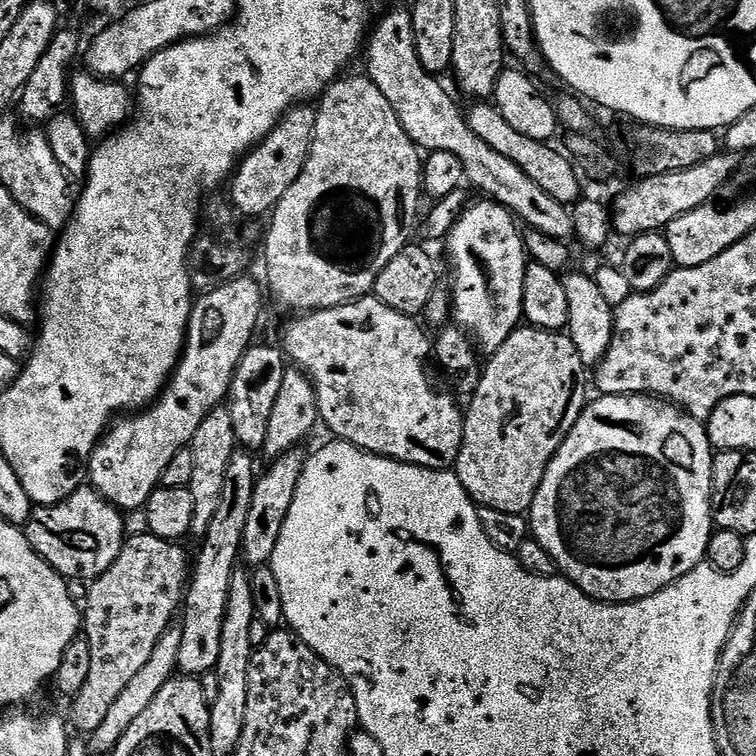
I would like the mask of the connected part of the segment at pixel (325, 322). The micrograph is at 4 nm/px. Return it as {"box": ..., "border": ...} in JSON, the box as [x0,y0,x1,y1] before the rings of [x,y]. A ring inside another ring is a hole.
{"box":[282,294,464,470],"border":[[[369,294],[363,300],[351,300],[349,304],[292,318],[284,328],[282,351],[311,380],[320,420],[335,439],[345,440],[387,460],[448,470],[455,465],[462,446],[464,412],[450,397],[432,389],[424,369],[424,363],[430,360],[430,336],[428,338],[416,323],[413,317],[390,310],[390,306]]]}

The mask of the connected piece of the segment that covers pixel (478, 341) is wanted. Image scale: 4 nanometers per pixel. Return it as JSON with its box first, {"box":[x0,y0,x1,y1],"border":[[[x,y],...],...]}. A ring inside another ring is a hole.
{"box":[446,198,530,354],"border":[[[487,198],[481,201],[465,207],[446,237],[448,260],[452,263],[450,312],[472,344],[481,353],[491,354],[521,323],[522,286],[530,260],[524,257],[524,240],[512,213]]]}

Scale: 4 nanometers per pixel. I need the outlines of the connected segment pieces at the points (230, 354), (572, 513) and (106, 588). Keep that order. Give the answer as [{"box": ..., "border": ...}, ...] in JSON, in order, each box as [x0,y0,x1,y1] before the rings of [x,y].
[{"box":[86,274,265,513],"border":[[[238,274],[230,282],[219,284],[217,288],[210,288],[203,293],[193,303],[188,319],[188,331],[184,333],[184,350],[164,391],[147,408],[117,419],[100,437],[86,465],[86,476],[87,479],[88,476],[92,479],[89,480],[91,487],[115,508],[125,513],[132,512],[135,508],[136,511],[143,509],[152,491],[160,487],[162,470],[166,470],[170,458],[174,458],[178,450],[188,448],[194,438],[194,430],[198,430],[198,426],[202,424],[202,418],[206,418],[206,414],[225,403],[238,362],[253,343],[252,335],[260,324],[260,311],[264,308],[265,296],[262,288],[261,292],[248,274]]]},{"box":[530,394,714,604],"border":[[[637,394],[634,396],[597,395],[595,399],[596,400],[589,399],[587,403],[585,403],[584,409],[580,412],[580,416],[568,432],[568,437],[564,439],[562,446],[557,450],[554,454],[554,458],[548,464],[546,474],[542,478],[542,482],[538,486],[538,490],[532,499],[530,509],[530,532],[534,539],[544,547],[546,554],[550,554],[550,558],[556,563],[557,569],[559,569],[567,579],[571,580],[572,583],[577,584],[591,600],[600,600],[604,604],[629,604],[635,600],[646,598],[650,594],[658,594],[658,590],[662,590],[666,586],[673,584],[678,578],[690,574],[690,570],[694,570],[698,567],[705,557],[707,557],[708,543],[714,531],[712,522],[712,462],[714,459],[714,449],[712,443],[708,440],[708,429],[701,421],[695,420],[695,418],[689,416],[683,408],[678,408],[675,404],[667,400],[661,400],[658,396],[650,396],[647,394]]]},{"box":[70,534,190,734],"border":[[[151,534],[143,535],[129,535],[125,539],[124,549],[118,554],[114,566],[110,566],[110,570],[106,570],[87,585],[88,597],[82,600],[82,636],[90,646],[90,674],[79,694],[71,697],[70,724],[75,731],[77,728],[84,734],[90,734],[98,730],[98,726],[102,726],[102,721],[118,694],[122,694],[126,685],[138,675],[138,670],[146,666],[150,654],[154,654],[154,646],[158,646],[158,638],[162,638],[164,631],[173,623],[190,579],[190,556],[180,549],[179,543]]]}]

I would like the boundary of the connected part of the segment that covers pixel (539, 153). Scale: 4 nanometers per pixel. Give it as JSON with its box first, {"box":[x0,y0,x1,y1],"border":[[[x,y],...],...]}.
{"box":[466,103,581,206],"border":[[[491,103],[473,104],[476,105],[466,112],[467,124],[482,142],[486,142],[486,146],[490,146],[490,150],[498,150],[502,158],[510,158],[510,162],[514,162],[514,166],[518,166],[518,170],[522,170],[522,174],[530,178],[530,182],[538,182],[538,186],[542,186],[542,190],[546,190],[546,194],[550,194],[550,198],[554,198],[559,204],[571,206],[581,199],[580,180],[572,169],[573,161],[567,155],[559,156],[554,149],[548,148],[552,146],[547,143],[518,134]]]}

